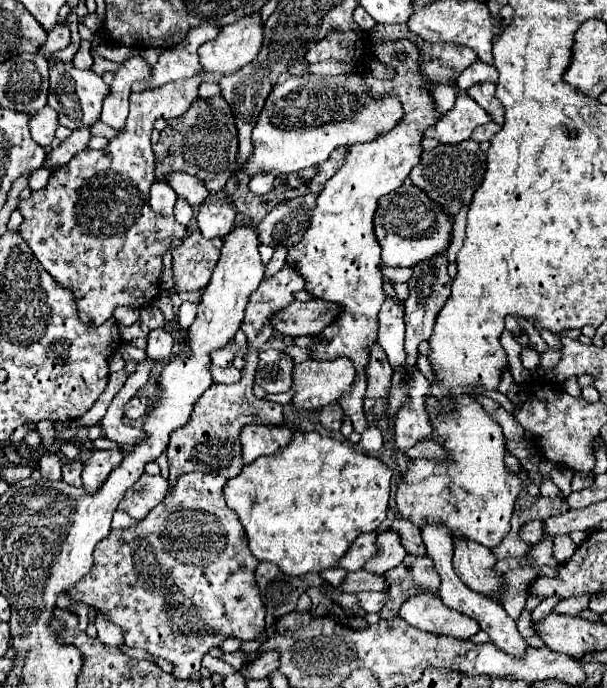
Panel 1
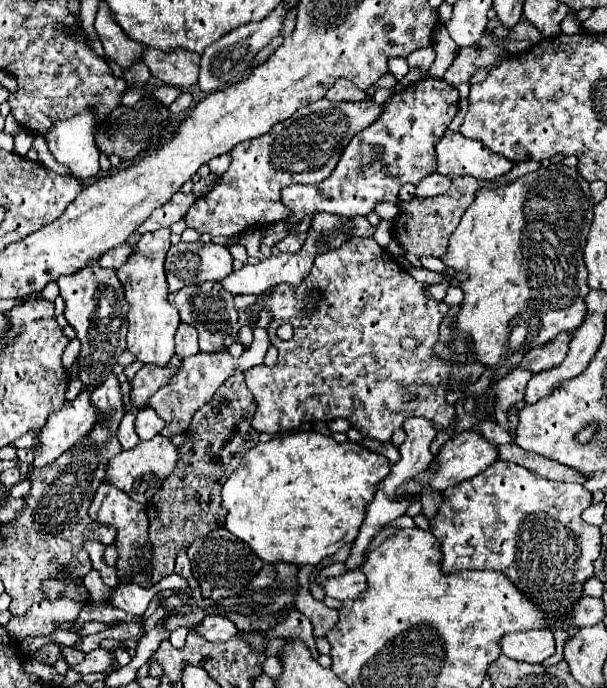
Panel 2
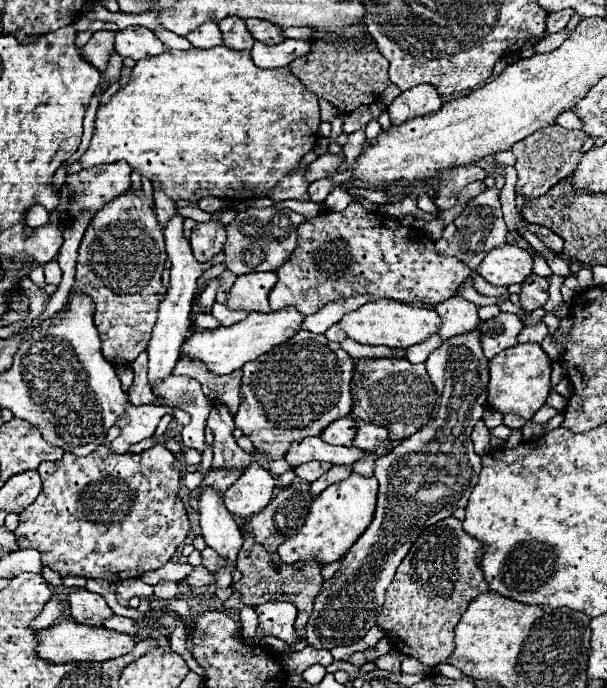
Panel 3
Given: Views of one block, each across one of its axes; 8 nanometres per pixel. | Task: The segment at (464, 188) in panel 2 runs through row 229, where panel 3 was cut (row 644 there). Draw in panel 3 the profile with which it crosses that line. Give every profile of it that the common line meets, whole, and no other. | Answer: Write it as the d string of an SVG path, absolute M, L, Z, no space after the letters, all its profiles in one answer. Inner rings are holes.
M454 516L436 522L436 526L428 526L428 530L420 534L404 562L398 566L392 586L388 586L386 604L376 622L390 640L392 650L412 656L426 666L448 664L448 658L456 648L456 624L468 604L490 590L478 562L480 548L482 544L466 534L462 522Z

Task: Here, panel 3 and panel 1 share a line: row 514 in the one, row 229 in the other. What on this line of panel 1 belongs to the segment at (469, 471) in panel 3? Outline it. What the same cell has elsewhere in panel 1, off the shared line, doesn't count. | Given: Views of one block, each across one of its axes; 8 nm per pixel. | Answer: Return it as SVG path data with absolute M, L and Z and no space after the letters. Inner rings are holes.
M402 184L378 202L374 214L374 234L382 248L380 260L384 266L416 266L424 258L432 258L450 246L454 222L432 202L418 186Z

